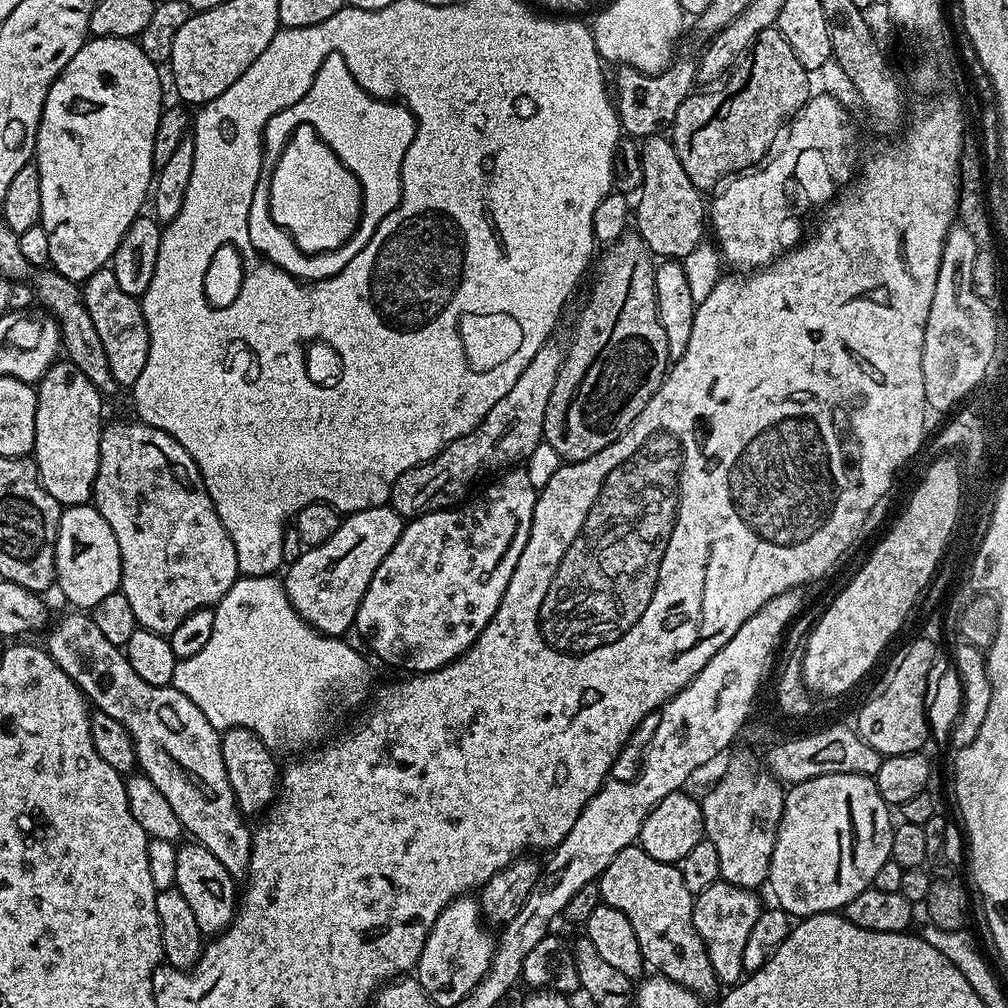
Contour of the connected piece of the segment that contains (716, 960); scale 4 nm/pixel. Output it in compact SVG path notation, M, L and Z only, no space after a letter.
M723 882L695 893L692 901L694 926L706 946L710 966L714 968L714 974L721 985L739 984L745 975L742 950L746 950L746 938L750 938L750 929L754 927L754 922L758 922L762 911L762 903L756 895L755 891Z

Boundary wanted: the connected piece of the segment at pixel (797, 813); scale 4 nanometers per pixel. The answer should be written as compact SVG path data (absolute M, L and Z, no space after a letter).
M835 772L834 774L815 776L809 780L803 780L800 784L791 785L784 794L784 813L778 826L778 834L774 842L774 854L770 858L770 870L766 881L767 887L772 887L772 892L776 895L775 903L783 908L789 916L803 918L813 916L819 912L842 910L851 900L858 898L858 894L862 894L862 890L871 888L874 882L874 874L878 874L878 869L882 867L882 862L890 859L894 819L892 820L892 816L888 812L891 812L890 805L882 798L882 794L878 794L875 779L871 776Z

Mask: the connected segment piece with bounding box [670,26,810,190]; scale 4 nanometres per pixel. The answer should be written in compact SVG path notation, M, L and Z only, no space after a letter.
M773 26L762 29L753 41L752 47L740 57L723 83L716 88L721 87L717 92L704 92L701 96L689 95L687 101L678 106L678 114L674 114L670 125L670 142L690 182L694 182L694 186L701 190L712 187L715 189L733 174L747 172L761 163L772 151L788 121L810 99L808 80L810 74L802 66L802 62L794 58L794 50L790 50L790 42L782 38L779 28Z

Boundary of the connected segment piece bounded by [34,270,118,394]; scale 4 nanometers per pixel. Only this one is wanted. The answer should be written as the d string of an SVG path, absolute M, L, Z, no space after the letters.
M54 270L44 271L48 272L42 273L37 280L34 280L34 287L39 303L41 305L44 303L48 307L45 309L56 317L56 323L60 325L62 348L66 356L68 352L67 359L74 366L78 366L78 370L82 370L82 374L86 374L86 378L90 378L90 382L94 382L94 386L101 394L117 391L118 386L110 374L110 364L106 362L106 349L102 347L102 341L98 338L94 318L90 318L84 305L84 293L81 285L77 281L58 275Z

